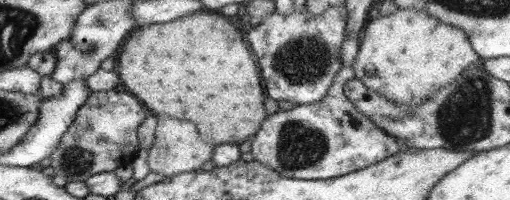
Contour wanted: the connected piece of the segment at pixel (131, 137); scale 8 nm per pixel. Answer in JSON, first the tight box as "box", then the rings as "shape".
{"box":[49,89,153,182],"shape":[[[116,89],[90,91],[59,146],[49,156],[50,166],[56,174],[66,176],[67,182],[85,182],[93,174],[112,172],[118,166],[131,164],[140,149],[137,128],[150,114],[153,112],[133,94]]]}

